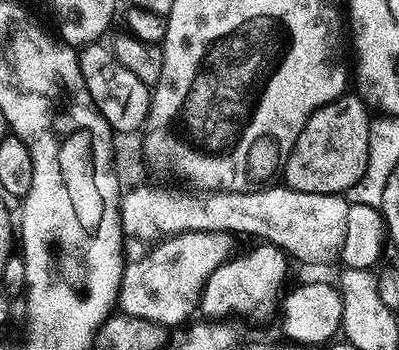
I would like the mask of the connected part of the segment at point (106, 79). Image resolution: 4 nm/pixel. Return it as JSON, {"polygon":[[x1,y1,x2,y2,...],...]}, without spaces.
{"polygon":[[96,41,78,50,78,63,88,88,88,96,92,96,94,107,102,113,111,130,119,135,130,134,133,130,141,131,150,115,151,87,143,84,134,73,128,72,128,68,124,68,124,64,116,60,109,45,102,45,106,44]]}

